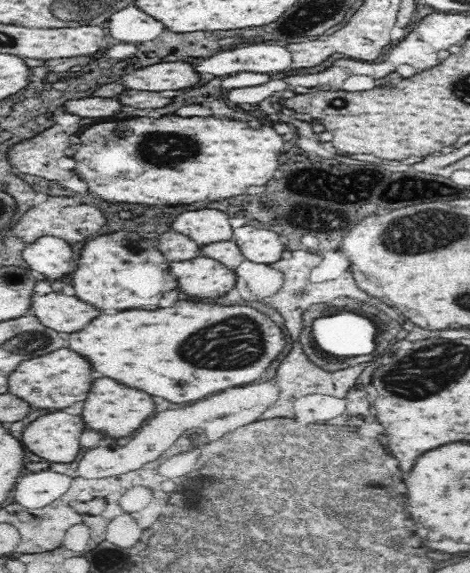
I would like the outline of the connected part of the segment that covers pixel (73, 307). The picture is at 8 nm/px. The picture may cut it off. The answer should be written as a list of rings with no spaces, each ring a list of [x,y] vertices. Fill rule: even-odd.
[[[53,291],[43,296],[34,294],[29,314],[36,315],[46,326],[70,335],[84,330],[88,322],[100,316],[100,310],[96,310],[85,300],[78,299],[78,296]]]

